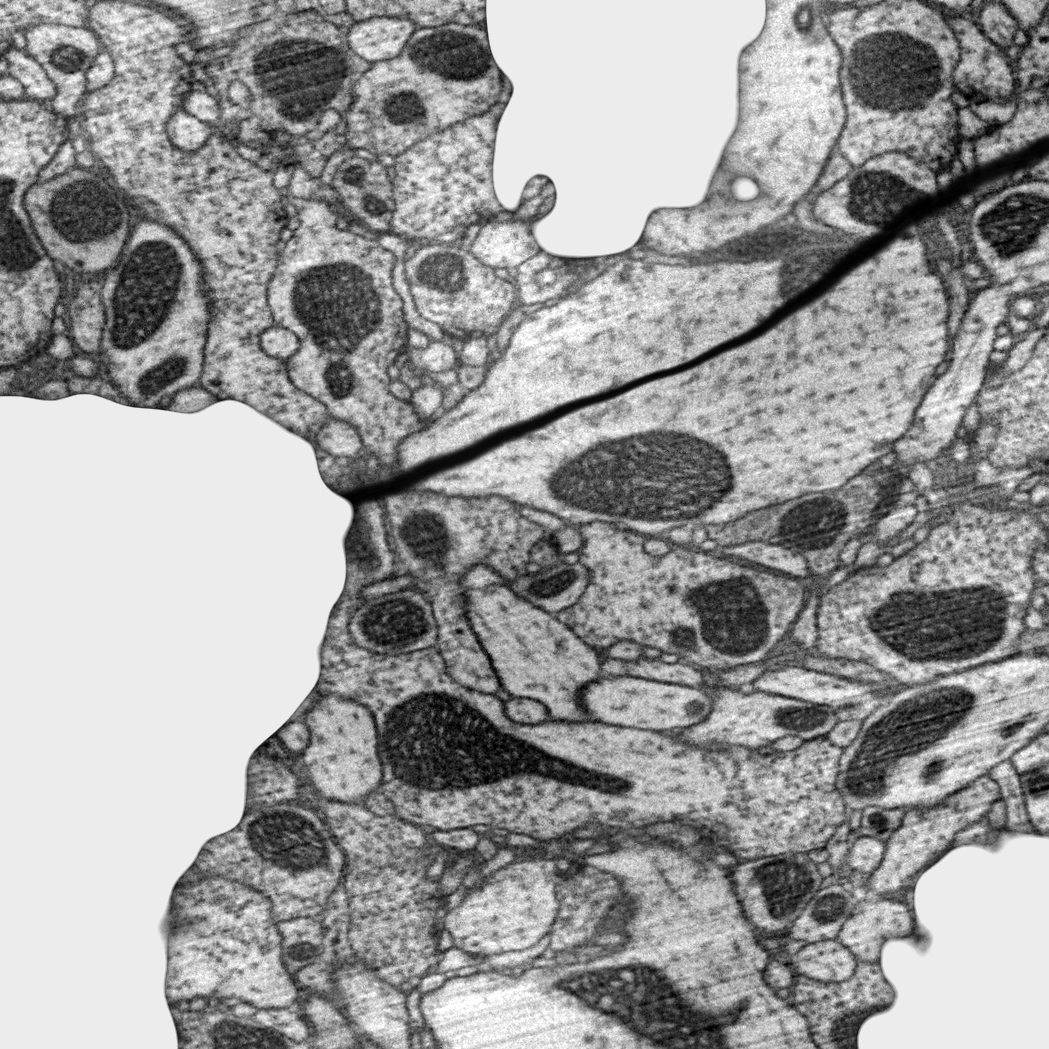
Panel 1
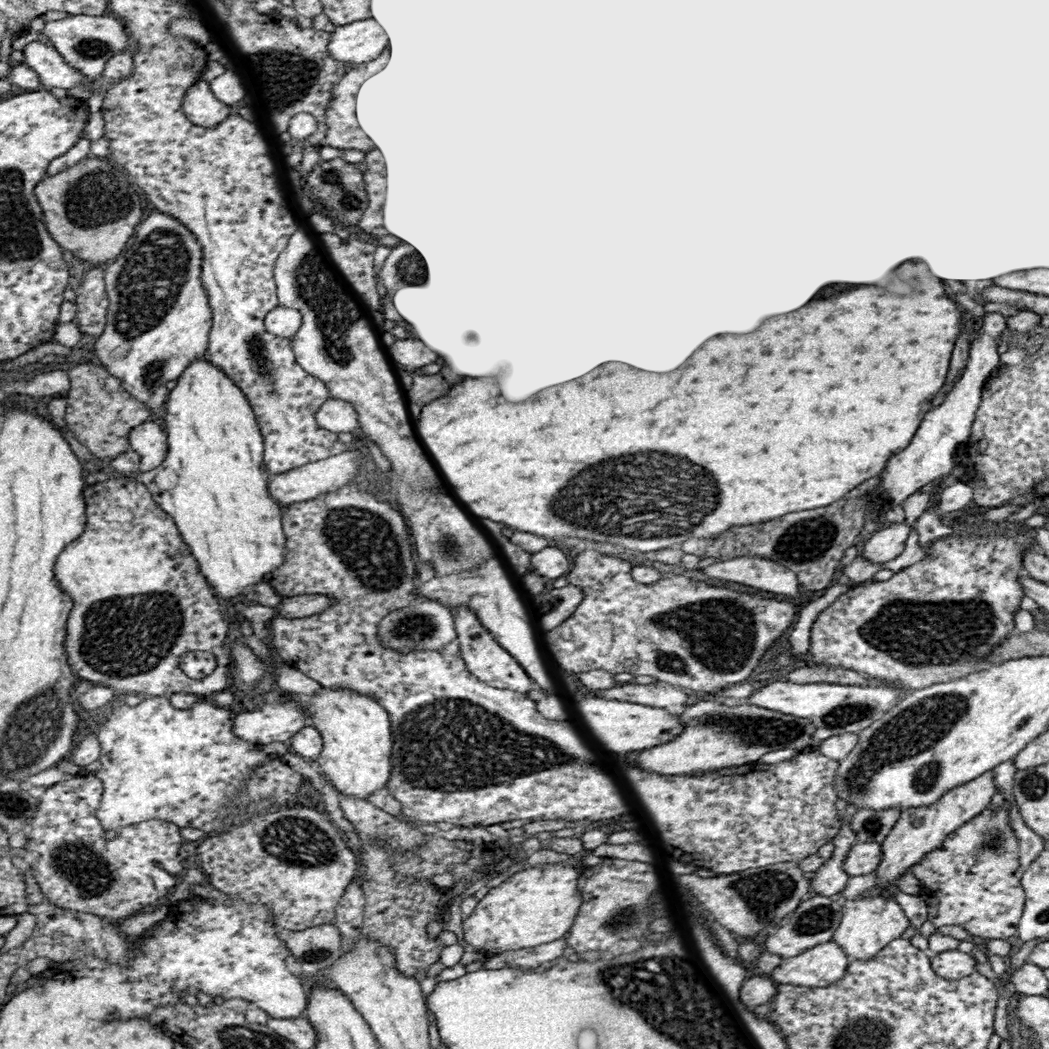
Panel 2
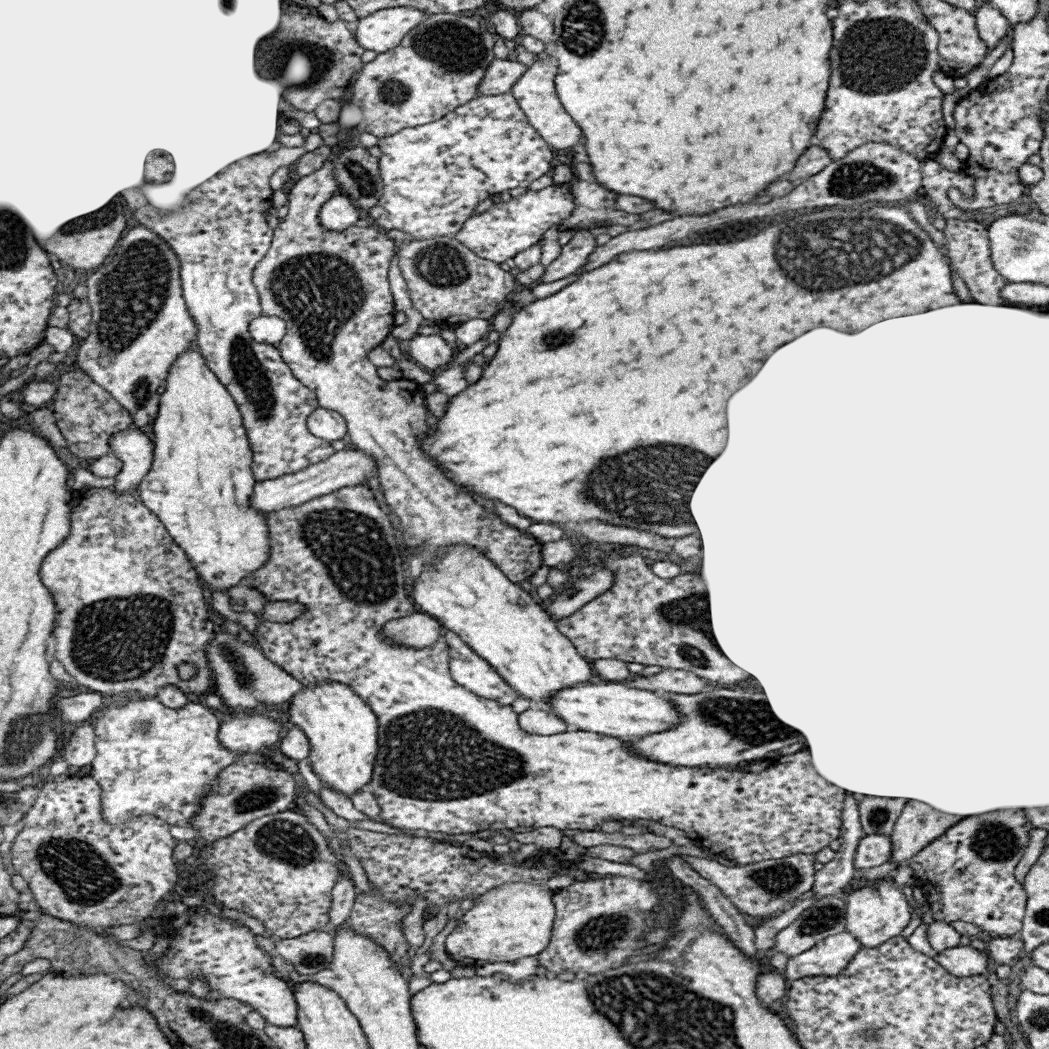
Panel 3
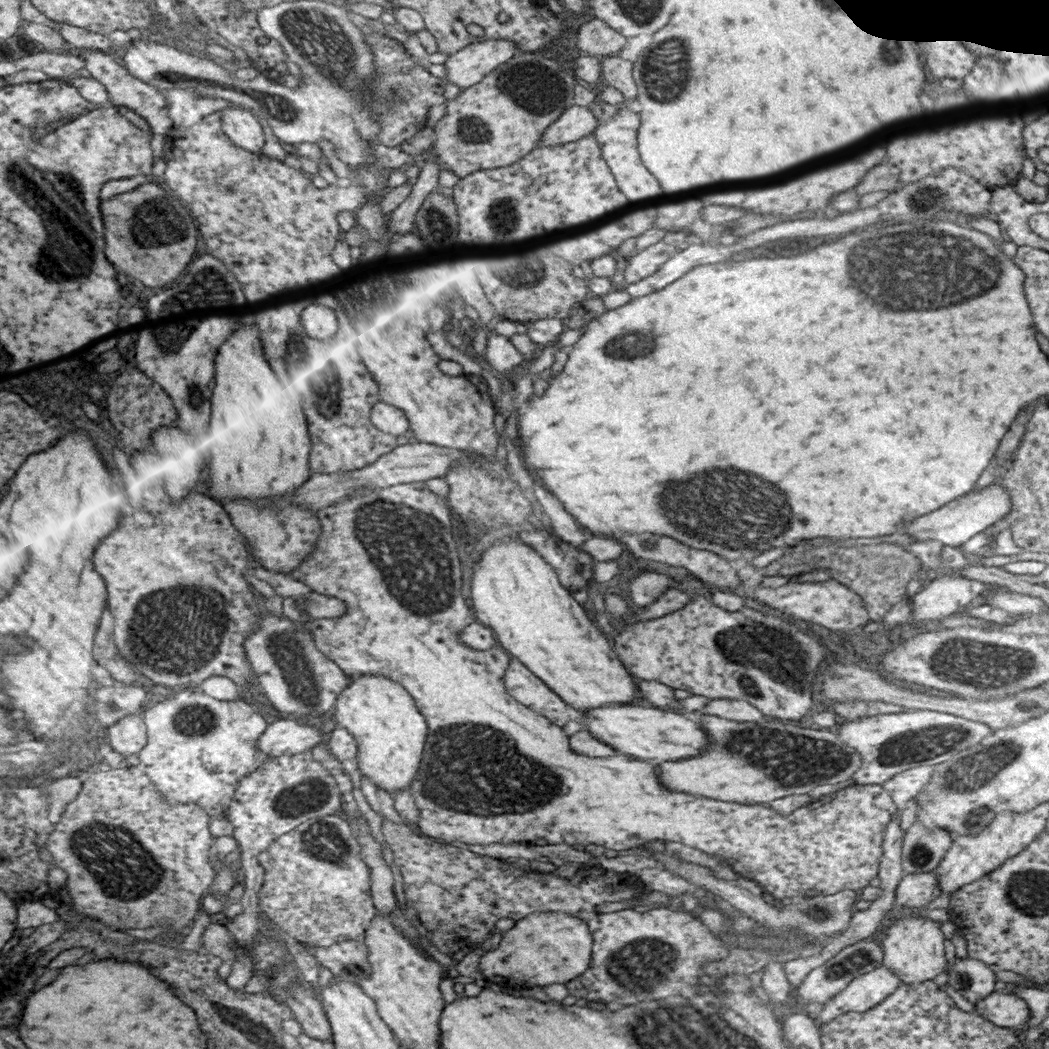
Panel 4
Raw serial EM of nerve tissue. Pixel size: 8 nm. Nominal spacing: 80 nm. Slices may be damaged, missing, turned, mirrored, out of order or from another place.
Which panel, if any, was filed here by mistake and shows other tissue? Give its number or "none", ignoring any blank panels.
none

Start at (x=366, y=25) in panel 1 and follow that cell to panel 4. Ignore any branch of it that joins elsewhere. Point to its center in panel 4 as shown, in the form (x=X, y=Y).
(x=468, y=67)

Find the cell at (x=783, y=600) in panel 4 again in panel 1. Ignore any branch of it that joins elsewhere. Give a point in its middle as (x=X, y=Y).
(x=768, y=556)

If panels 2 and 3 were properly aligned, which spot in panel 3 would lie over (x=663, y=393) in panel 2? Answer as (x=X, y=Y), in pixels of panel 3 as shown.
(x=677, y=386)

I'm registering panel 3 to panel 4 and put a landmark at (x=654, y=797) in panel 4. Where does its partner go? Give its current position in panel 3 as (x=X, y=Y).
(x=607, y=771)

